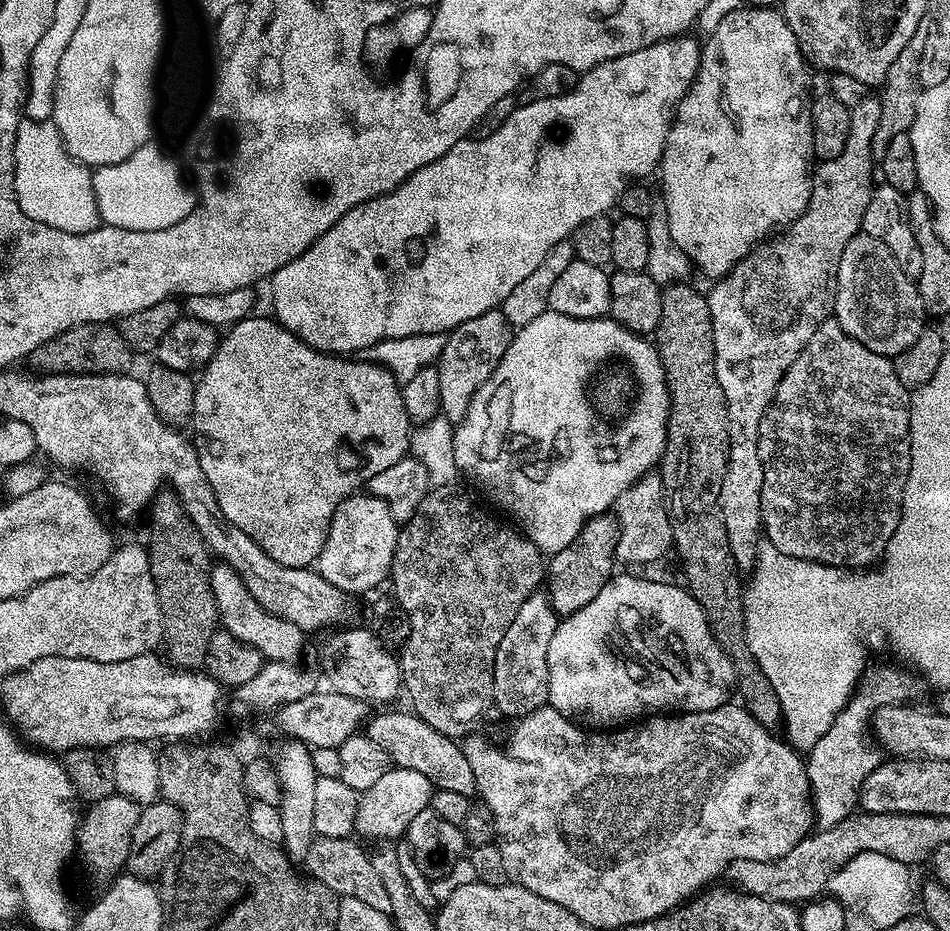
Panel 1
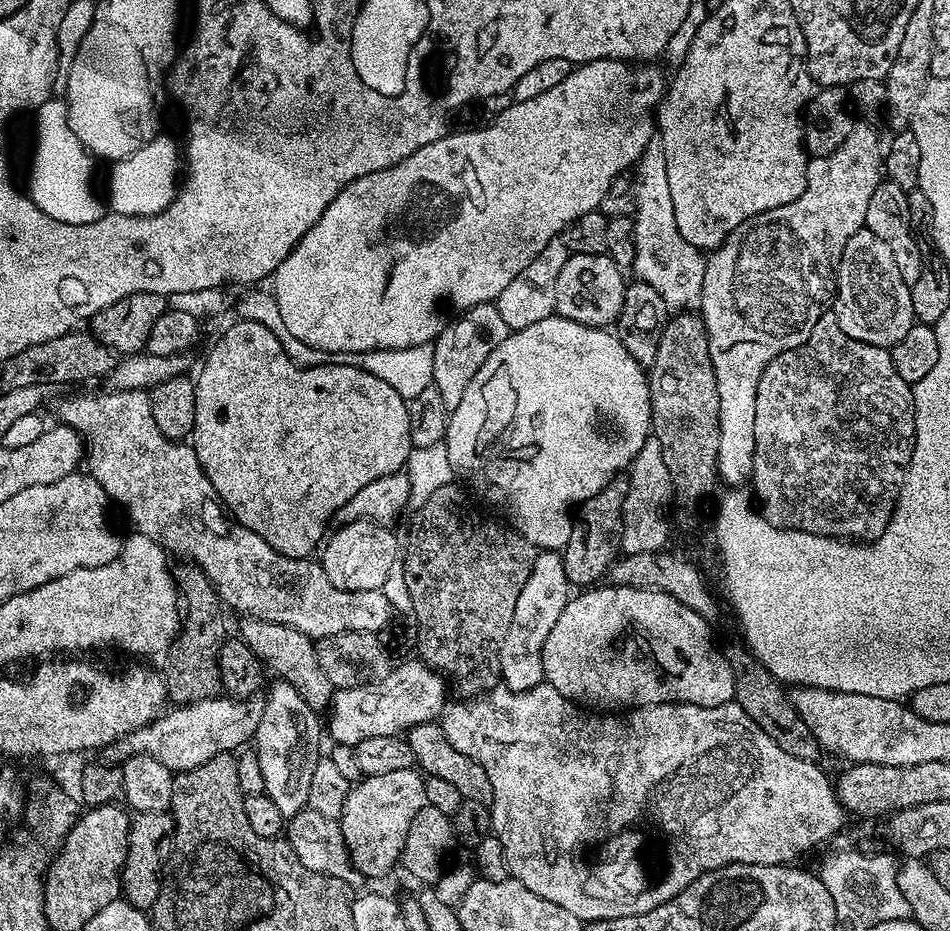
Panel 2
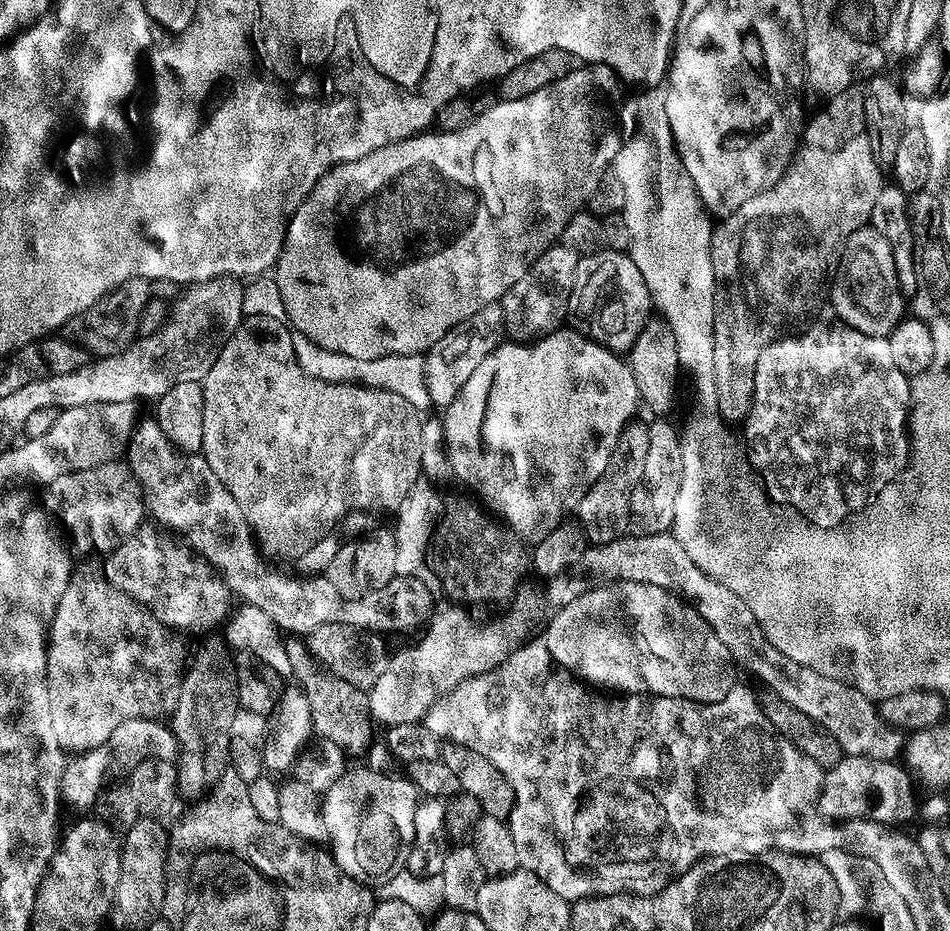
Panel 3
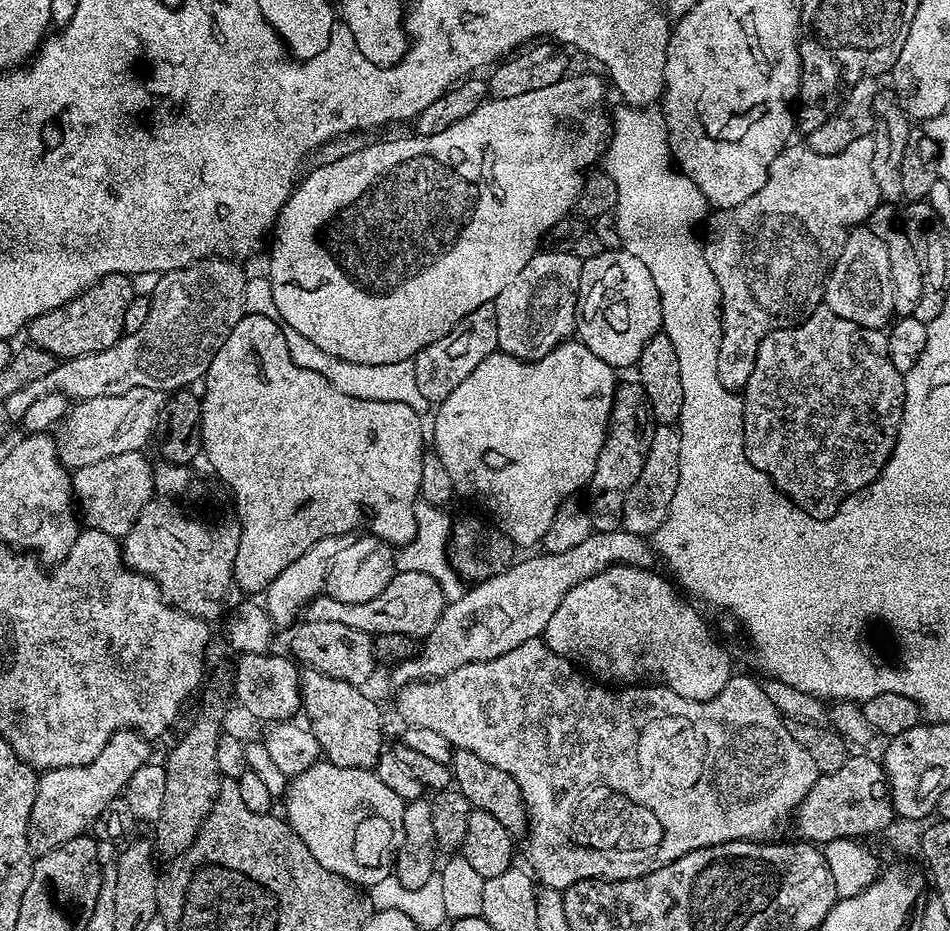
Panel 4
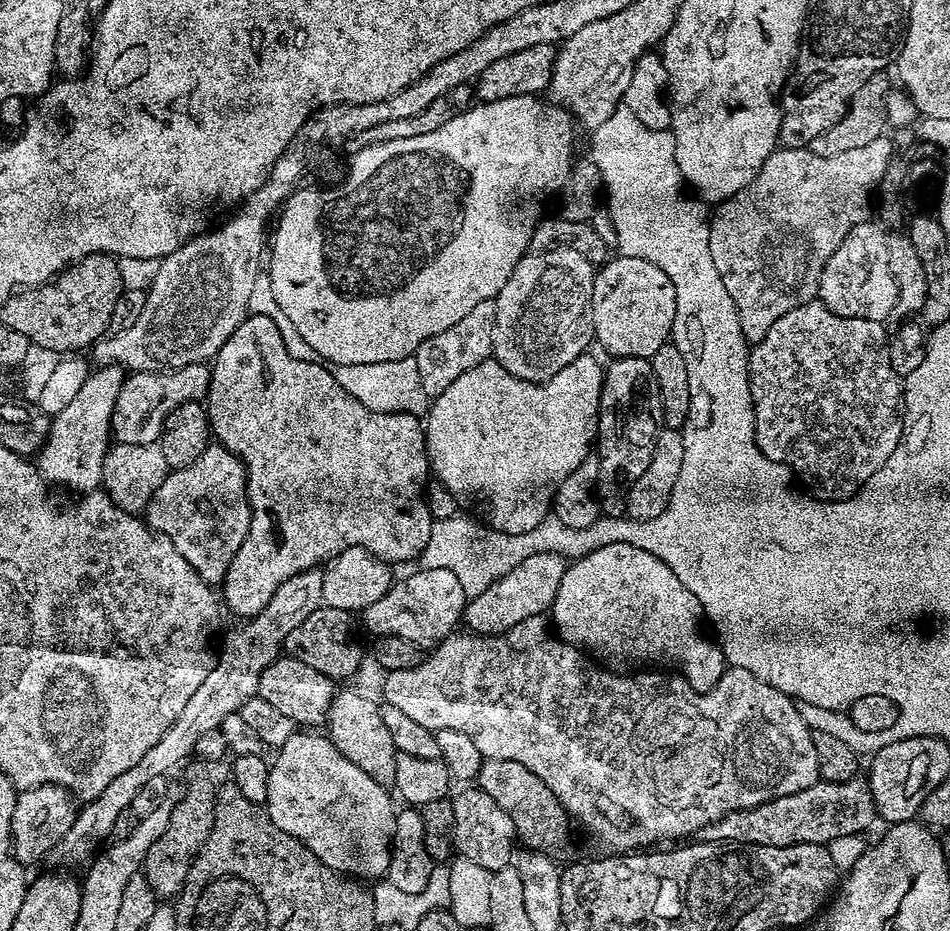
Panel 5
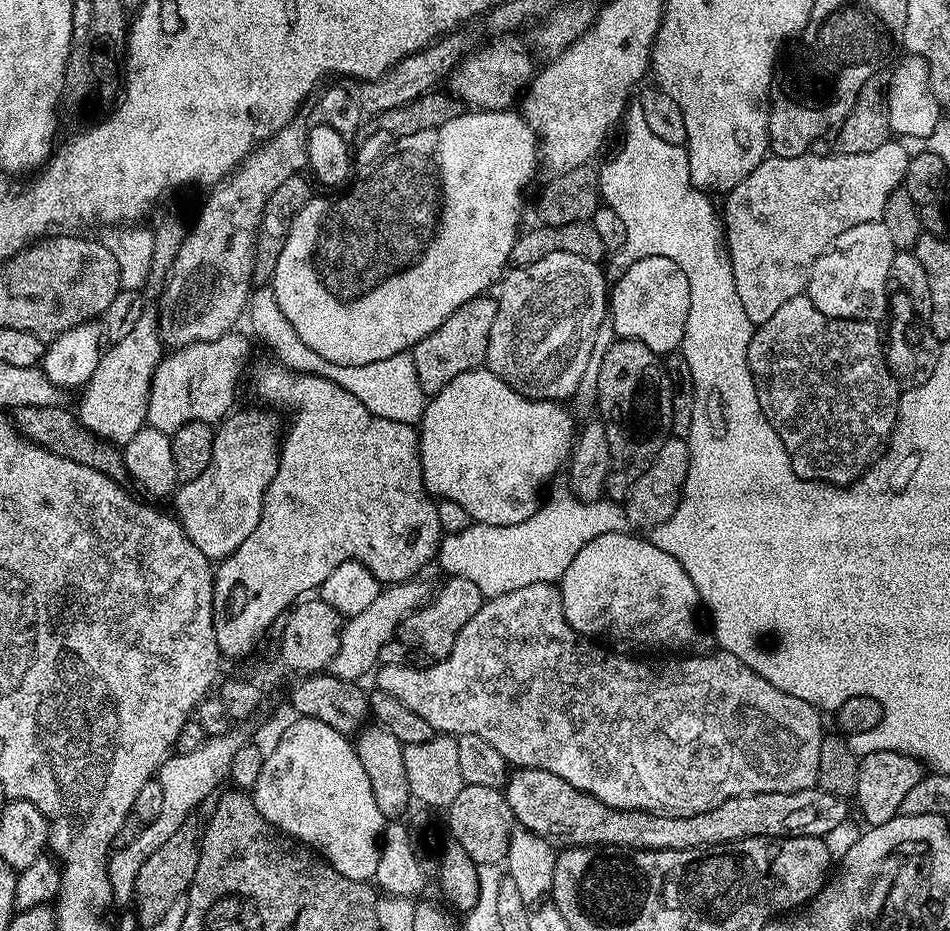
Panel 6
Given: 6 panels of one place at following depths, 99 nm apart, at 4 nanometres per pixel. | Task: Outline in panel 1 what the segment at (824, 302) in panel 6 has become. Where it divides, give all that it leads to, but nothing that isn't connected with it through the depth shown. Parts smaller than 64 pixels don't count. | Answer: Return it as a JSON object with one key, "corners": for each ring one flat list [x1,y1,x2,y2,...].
{"corners":[[864,231,850,238,846,250,842,250,836,279,834,319,850,338,862,342,862,346,874,350,874,354,889,358,906,350,906,346,912,345,914,338,926,330,926,313,916,282,902,274,902,266,894,262,894,254,890,254,878,238,870,238]]}

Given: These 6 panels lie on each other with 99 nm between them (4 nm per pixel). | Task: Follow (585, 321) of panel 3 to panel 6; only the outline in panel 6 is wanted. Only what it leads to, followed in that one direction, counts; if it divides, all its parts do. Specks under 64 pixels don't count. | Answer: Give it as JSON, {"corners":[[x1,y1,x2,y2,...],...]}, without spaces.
{"corners":[[647,256,636,260,610,288,610,328,621,340,637,340,657,354,675,352,683,345,690,310,690,282,670,258]]}

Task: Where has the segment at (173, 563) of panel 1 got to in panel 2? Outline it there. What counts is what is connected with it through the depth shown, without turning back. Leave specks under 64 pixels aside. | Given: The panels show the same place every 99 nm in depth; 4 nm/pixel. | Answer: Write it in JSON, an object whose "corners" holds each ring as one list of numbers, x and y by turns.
{"corners":[[180,562,175,565,174,579,182,597,182,627,172,639,172,645,163,653,162,675,168,685,169,697,184,696,189,701,209,700,222,692,218,654,226,639,224,612,216,589,197,564]]}

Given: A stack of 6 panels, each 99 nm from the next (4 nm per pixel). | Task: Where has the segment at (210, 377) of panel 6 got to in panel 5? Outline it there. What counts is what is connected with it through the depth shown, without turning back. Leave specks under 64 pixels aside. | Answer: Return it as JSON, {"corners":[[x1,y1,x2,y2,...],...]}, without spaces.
{"corners":[[207,363,163,372,134,372,120,388,112,415,112,436,118,444,155,444,160,439,170,410,182,402,203,401,208,394,210,368]]}

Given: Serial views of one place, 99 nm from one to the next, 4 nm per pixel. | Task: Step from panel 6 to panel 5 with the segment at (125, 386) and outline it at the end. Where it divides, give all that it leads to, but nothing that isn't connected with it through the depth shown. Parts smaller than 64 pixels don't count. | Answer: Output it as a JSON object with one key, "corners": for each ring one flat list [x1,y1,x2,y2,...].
{"corners":[[102,366,96,371,82,382,82,390,78,390,77,396,57,416,51,417,48,441,38,453,38,471,45,481,57,480,73,488,76,494,95,492,101,487,104,456,112,436,114,406,126,379,125,369,119,366]]}

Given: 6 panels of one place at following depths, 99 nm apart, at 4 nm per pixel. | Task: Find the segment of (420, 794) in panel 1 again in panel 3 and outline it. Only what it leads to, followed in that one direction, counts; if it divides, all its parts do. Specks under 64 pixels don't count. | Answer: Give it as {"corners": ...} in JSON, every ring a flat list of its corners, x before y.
{"corners":[[345,771,333,785,322,793,318,811,324,825,324,836,332,849,332,861,344,872,361,882,368,882,371,876,384,878,397,867,396,859,401,859,402,849,411,844,414,834,414,810,418,803,418,793,411,780,400,776,387,776,384,772]]}

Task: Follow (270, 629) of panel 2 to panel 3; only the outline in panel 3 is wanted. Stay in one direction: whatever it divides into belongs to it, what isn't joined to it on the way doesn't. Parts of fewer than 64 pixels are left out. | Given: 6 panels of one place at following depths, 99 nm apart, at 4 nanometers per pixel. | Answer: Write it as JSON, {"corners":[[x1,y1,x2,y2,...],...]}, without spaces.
{"corners":[[288,638,283,643,293,671,291,679,298,685,300,691,306,694,306,702,310,702,312,732,320,735,321,741,328,741,340,747,349,757,362,755,372,740,374,724,369,717,361,689,350,686,350,682,342,682,337,676,330,676,323,671,299,639]]}

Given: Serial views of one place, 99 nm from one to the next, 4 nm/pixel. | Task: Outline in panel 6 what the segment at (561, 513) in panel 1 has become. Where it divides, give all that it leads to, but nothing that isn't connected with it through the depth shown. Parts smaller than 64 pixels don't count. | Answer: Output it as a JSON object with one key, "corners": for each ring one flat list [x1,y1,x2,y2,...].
{"corners":[[487,366,458,374,454,382,446,382,446,386,427,401,424,418,418,425,424,487,433,497,458,502,477,524,514,526,526,522,542,503,544,483,560,467,565,467,574,448,573,413,564,407,554,400,531,400,502,382]]}

